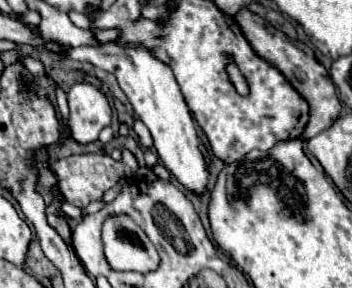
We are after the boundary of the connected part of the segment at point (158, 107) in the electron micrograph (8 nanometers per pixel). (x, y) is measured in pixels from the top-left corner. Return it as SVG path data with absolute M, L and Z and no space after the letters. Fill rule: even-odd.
M103 43L101 47L69 47L59 51L65 59L75 59L83 63L91 63L99 69L105 69L113 73L127 95L133 111L137 117L145 123L145 127L151 131L155 151L159 155L159 161L167 167L167 171L185 187L185 191L193 195L203 195L209 191L209 167L205 163L205 157L199 149L199 137L193 123L193 117L187 109L187 103L179 91L179 85L173 77L173 71L155 59L147 49L143 47L119 47L117 43Z

